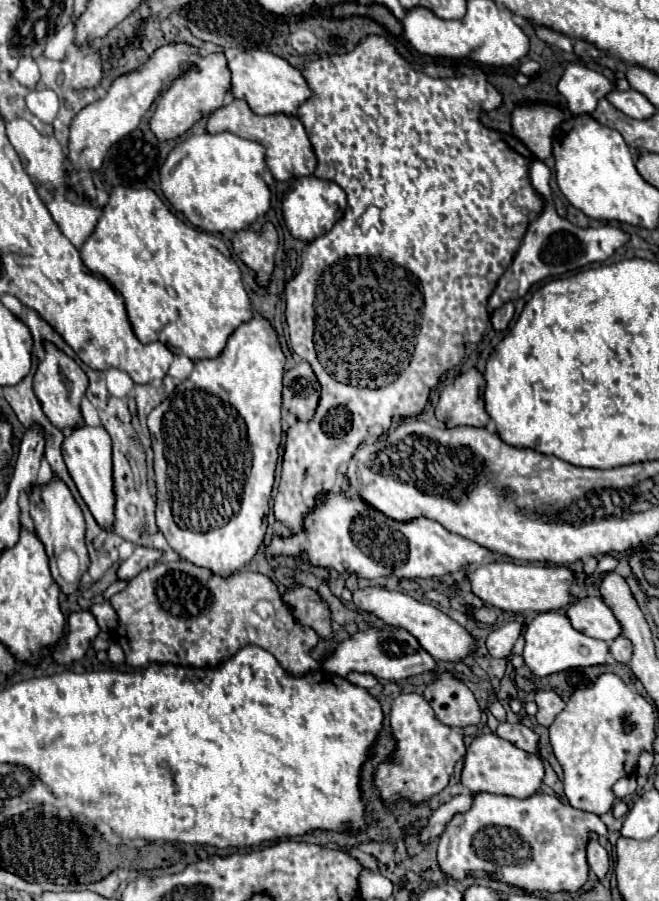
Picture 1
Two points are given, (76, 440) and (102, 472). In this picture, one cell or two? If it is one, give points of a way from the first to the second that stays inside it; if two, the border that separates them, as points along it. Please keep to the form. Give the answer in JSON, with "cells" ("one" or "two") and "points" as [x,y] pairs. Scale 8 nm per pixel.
{"cells":"one","points":[[99,465]]}

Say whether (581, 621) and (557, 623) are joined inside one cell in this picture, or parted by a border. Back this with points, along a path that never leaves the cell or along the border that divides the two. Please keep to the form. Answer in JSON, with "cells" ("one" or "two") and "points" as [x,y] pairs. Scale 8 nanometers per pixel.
{"cells":"two","points":[[563,612],[576,631],[580,631],[580,633],[584,633],[584,635],[594,639],[601,639],[609,644]]}

